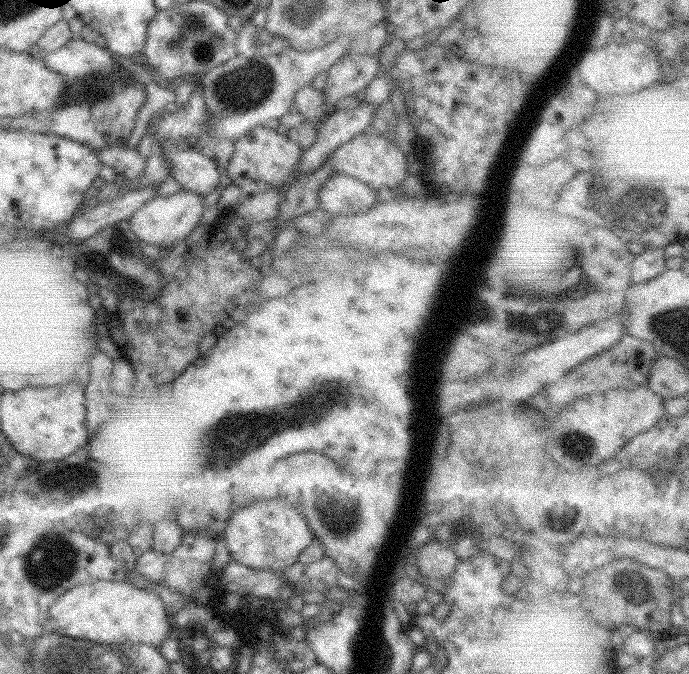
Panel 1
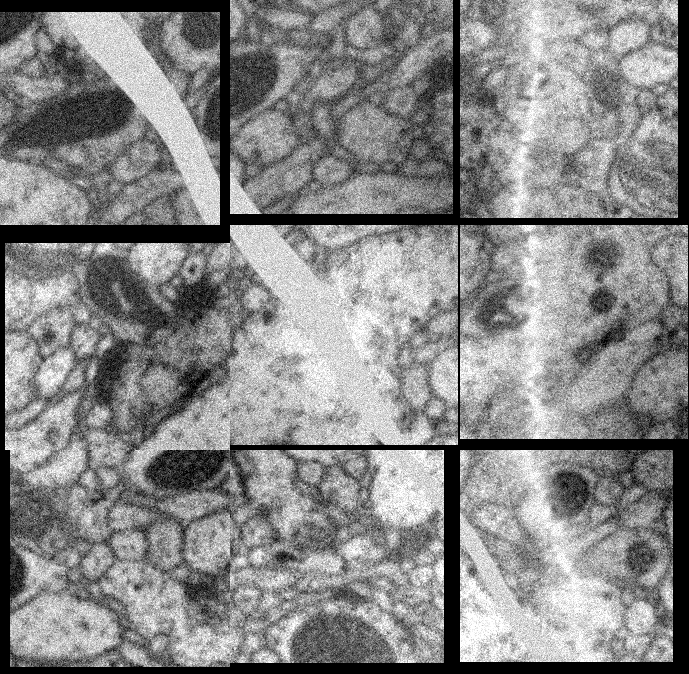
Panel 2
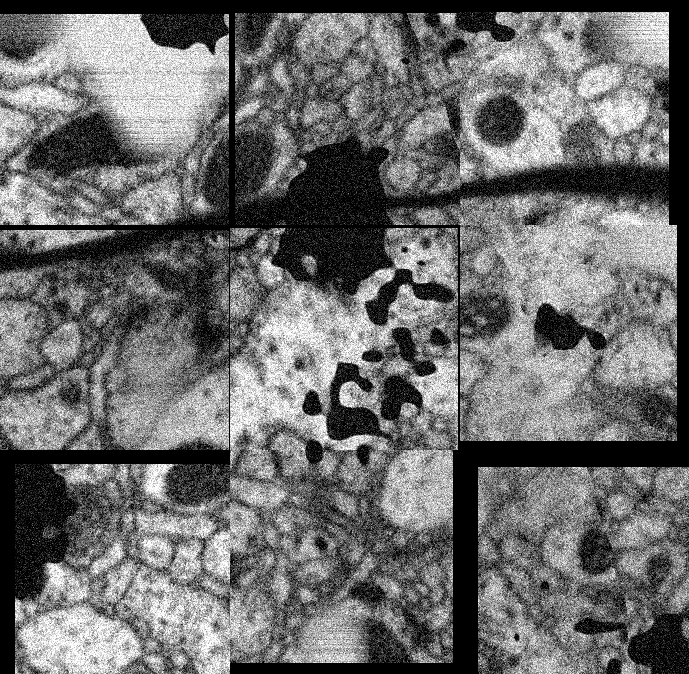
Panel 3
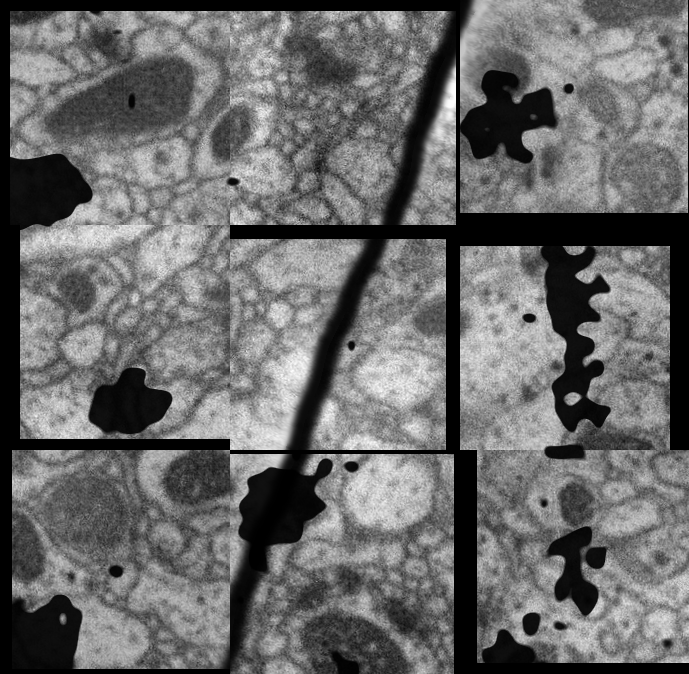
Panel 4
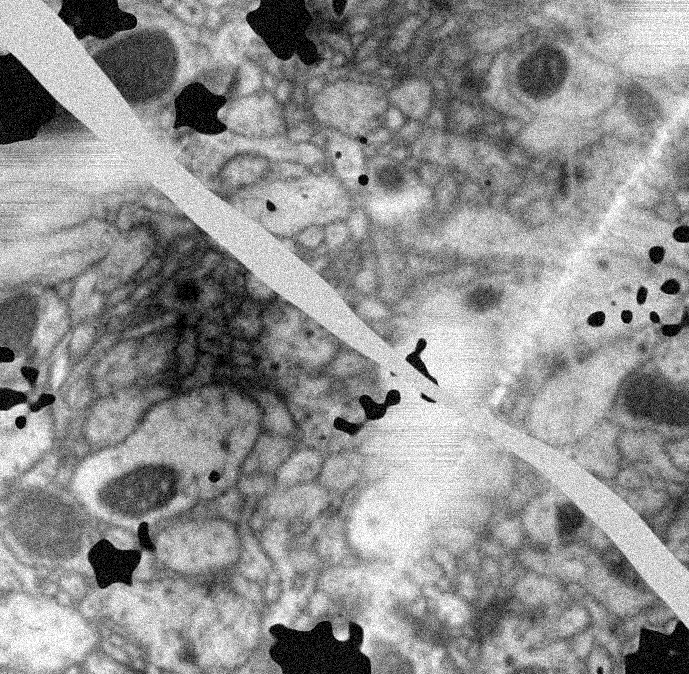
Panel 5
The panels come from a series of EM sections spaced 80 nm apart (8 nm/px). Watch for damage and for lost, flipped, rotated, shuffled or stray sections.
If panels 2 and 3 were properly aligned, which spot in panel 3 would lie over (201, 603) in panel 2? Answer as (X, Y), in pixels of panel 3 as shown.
(224, 616)

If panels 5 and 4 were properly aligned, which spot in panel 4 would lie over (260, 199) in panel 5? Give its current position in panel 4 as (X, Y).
(252, 255)

